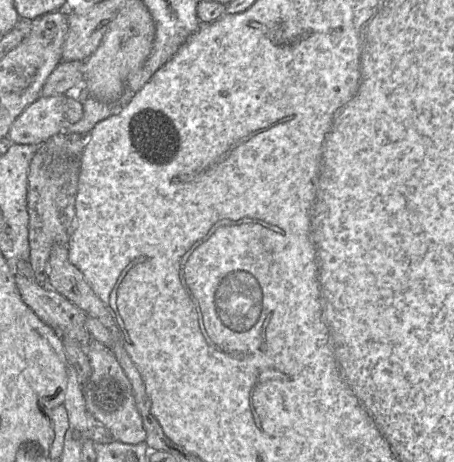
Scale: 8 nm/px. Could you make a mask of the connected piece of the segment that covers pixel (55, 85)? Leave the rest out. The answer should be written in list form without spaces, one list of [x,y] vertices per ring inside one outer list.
[[[60,62],[45,81],[41,90],[41,96],[71,94],[79,87],[83,87],[84,62]]]

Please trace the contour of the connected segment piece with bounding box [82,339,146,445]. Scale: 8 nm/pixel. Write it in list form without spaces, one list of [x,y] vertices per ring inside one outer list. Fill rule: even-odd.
[[[96,340],[91,341],[86,349],[92,374],[87,383],[82,385],[86,408],[96,423],[105,426],[114,440],[136,445],[146,440],[146,431],[142,417],[137,409],[129,379],[119,364],[112,350]]]

